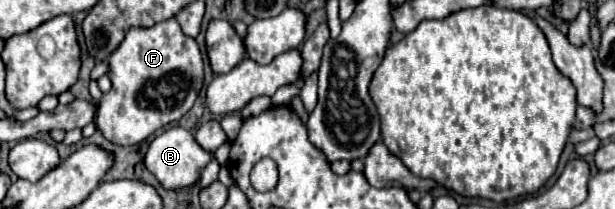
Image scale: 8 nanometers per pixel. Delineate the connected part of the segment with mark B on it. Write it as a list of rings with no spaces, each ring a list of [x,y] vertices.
[[[172,127],[172,129],[166,129],[162,135],[158,135],[150,143],[146,157],[144,157],[144,165],[162,183],[162,187],[180,189],[180,187],[194,185],[210,159],[212,159],[212,155],[196,143],[196,139],[190,131],[186,131],[184,127]]]

